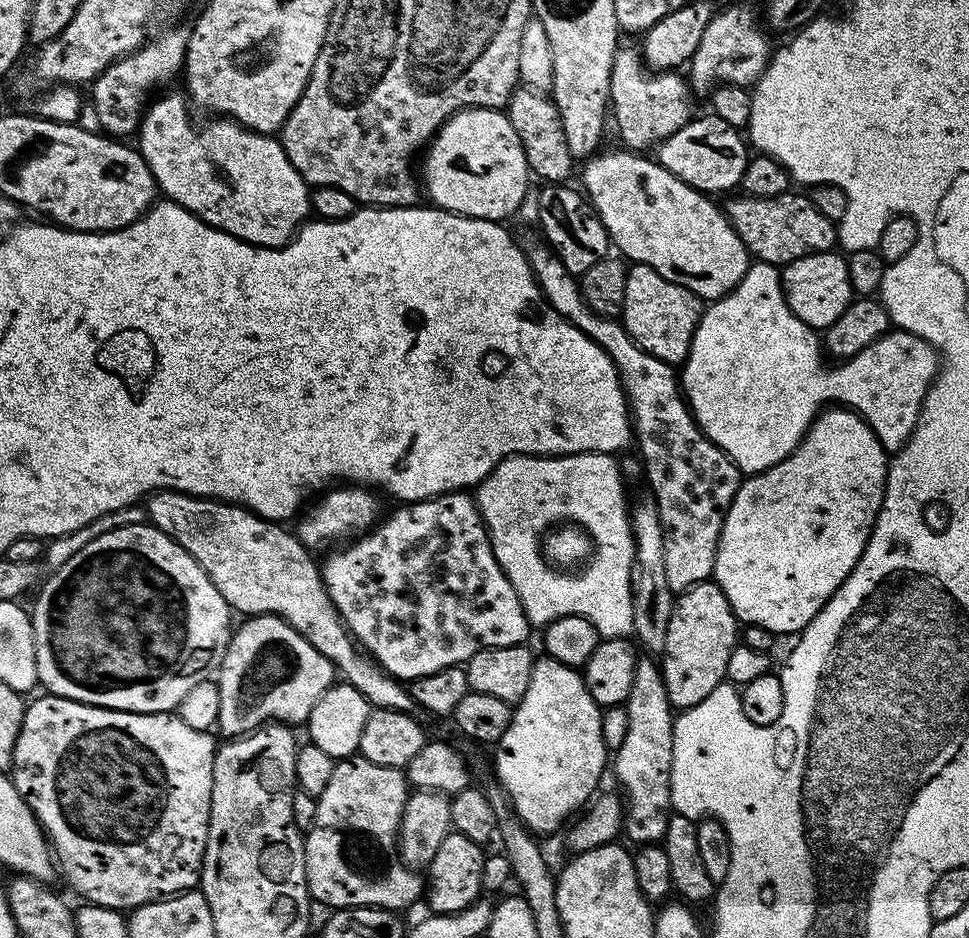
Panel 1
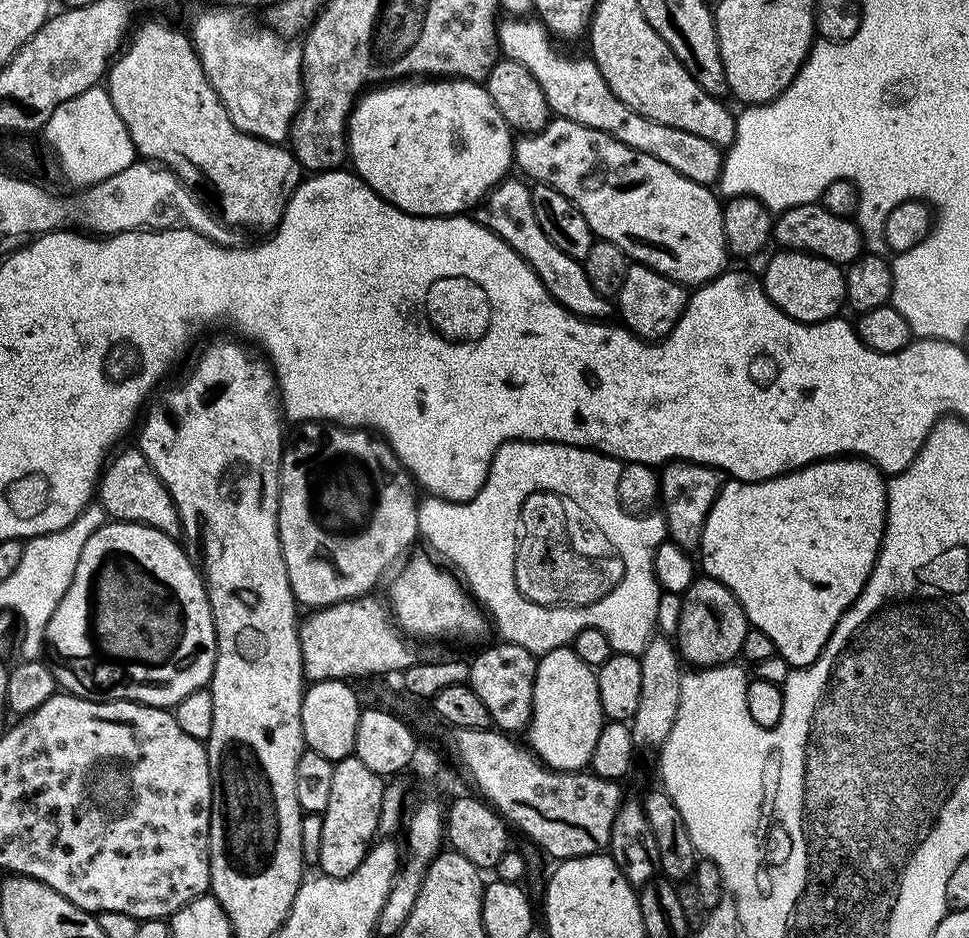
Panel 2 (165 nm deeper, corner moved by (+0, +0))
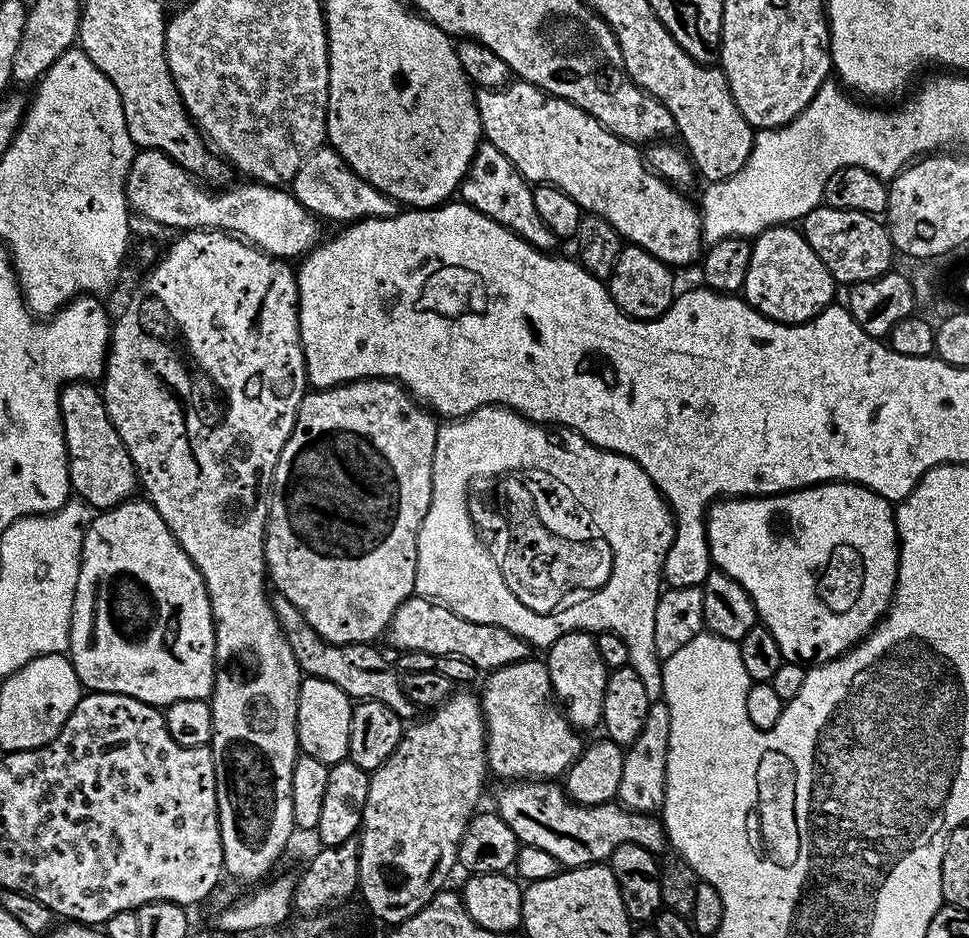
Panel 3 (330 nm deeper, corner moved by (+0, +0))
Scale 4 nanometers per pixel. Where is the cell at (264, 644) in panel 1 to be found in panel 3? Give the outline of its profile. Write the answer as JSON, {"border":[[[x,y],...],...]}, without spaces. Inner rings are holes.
{"border":[[[413,594],[409,600],[402,602],[394,614],[386,633],[386,640],[396,647],[397,653],[421,652],[422,654],[442,654],[443,656],[460,656],[470,662],[481,673],[487,674],[510,662],[522,662],[529,659],[530,646],[518,634],[502,630],[500,624],[470,622],[444,604],[427,600],[425,596]]]}

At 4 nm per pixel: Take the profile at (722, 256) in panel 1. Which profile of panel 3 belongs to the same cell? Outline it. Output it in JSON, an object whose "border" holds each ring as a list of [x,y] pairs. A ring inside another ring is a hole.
{"border":[[[521,79],[507,83],[503,88],[480,88],[476,92],[476,105],[483,139],[498,146],[498,150],[502,150],[502,154],[506,154],[506,158],[510,158],[515,168],[533,185],[551,184],[554,188],[561,188],[585,213],[606,218],[606,222],[610,222],[629,245],[654,254],[654,258],[663,264],[695,265],[701,259],[704,232],[700,229],[697,205],[693,201],[691,204],[681,189],[652,171],[637,145],[615,136],[609,128],[603,128],[589,112],[583,112],[569,100],[551,96]]]}

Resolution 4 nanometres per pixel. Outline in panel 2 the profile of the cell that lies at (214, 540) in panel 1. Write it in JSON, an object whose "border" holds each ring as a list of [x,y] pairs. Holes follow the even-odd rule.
{"border":[[[139,447],[123,448],[105,463],[100,474],[98,503],[104,507],[105,517],[125,524],[145,524],[167,536],[179,537],[182,529],[178,510],[172,505],[166,486],[160,481],[158,474],[154,474],[150,462],[146,462]]]}

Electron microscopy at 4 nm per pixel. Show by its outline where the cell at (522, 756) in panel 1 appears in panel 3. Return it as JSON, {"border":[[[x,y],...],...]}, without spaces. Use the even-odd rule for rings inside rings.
{"border":[[[582,631],[562,634],[562,638],[547,649],[546,663],[552,690],[568,723],[577,730],[592,728],[595,724],[597,727],[601,723],[602,698],[610,669],[602,662],[602,654],[598,654],[595,635]]]}

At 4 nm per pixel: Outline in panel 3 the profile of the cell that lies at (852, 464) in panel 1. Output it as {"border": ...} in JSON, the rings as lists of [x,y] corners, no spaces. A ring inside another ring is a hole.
{"border":[[[829,482],[813,484],[811,488],[797,488],[795,492],[779,492],[777,496],[742,496],[739,498],[721,498],[708,509],[706,517],[708,525],[708,555],[711,563],[719,571],[730,574],[756,607],[759,623],[774,634],[778,642],[778,650],[782,650],[782,658],[789,664],[815,666],[836,660],[849,648],[859,644],[873,628],[879,624],[892,605],[892,596],[896,593],[896,575],[900,561],[900,535],[896,532],[896,513],[893,505],[882,498],[872,488],[863,488],[860,484],[847,482]]]}

